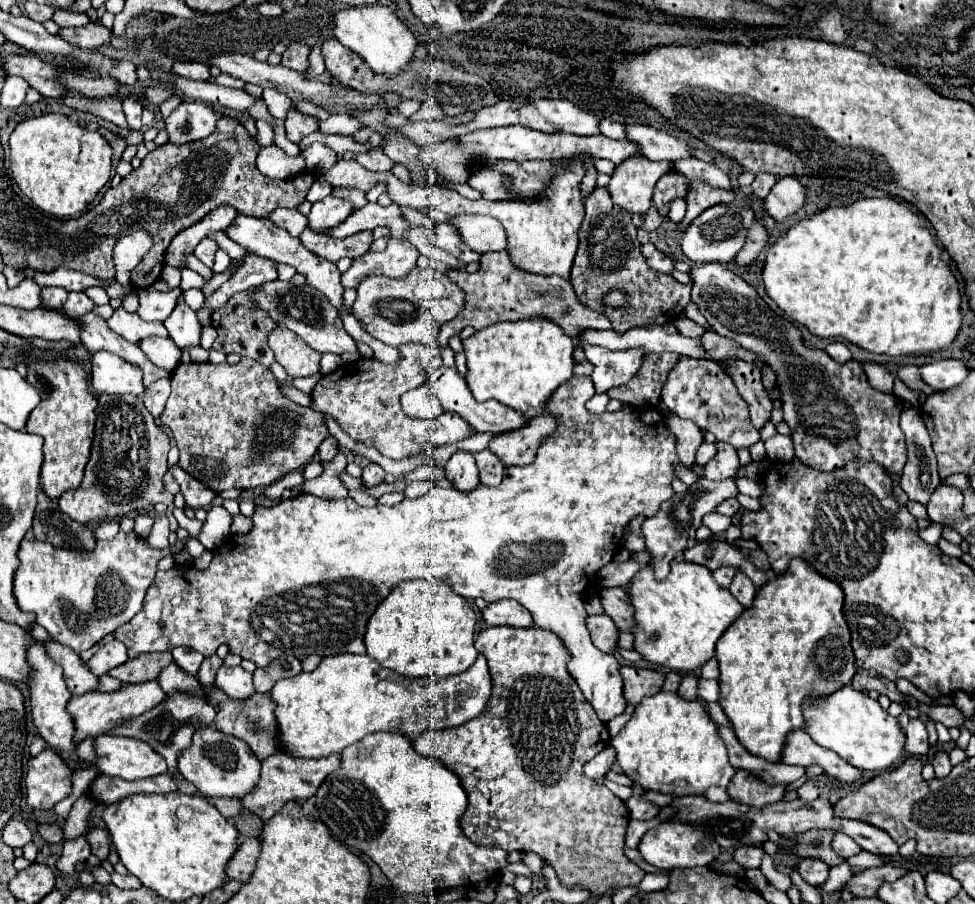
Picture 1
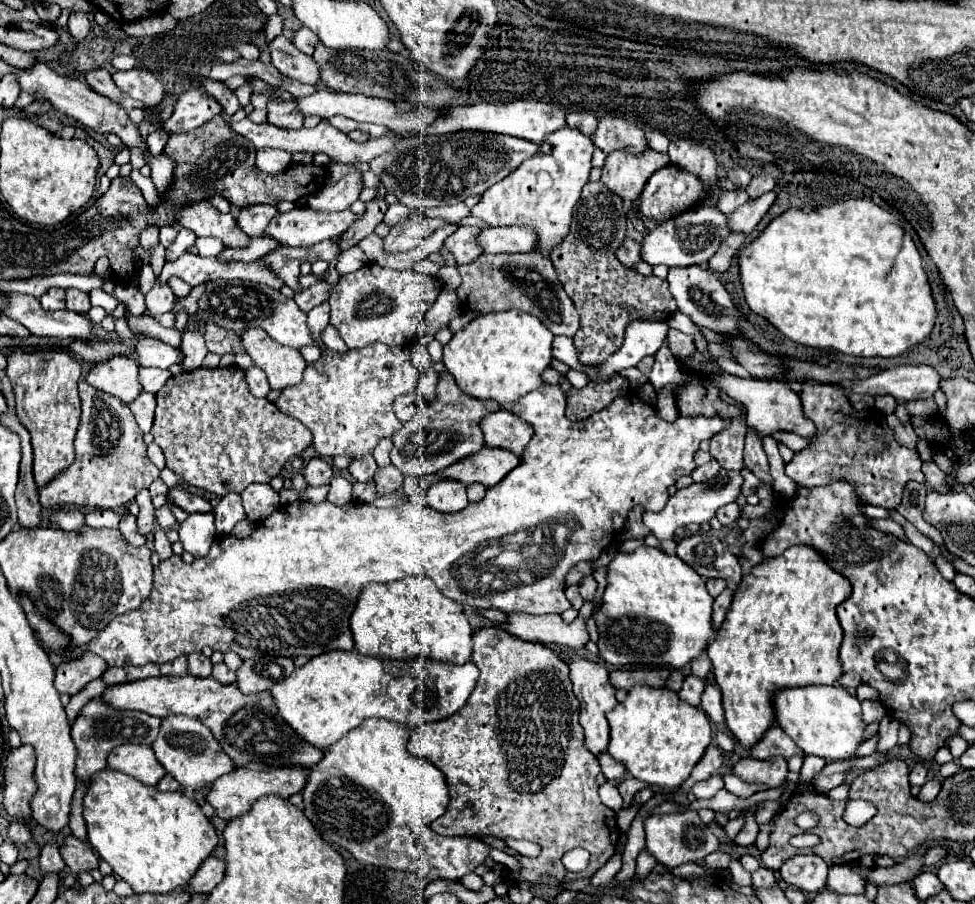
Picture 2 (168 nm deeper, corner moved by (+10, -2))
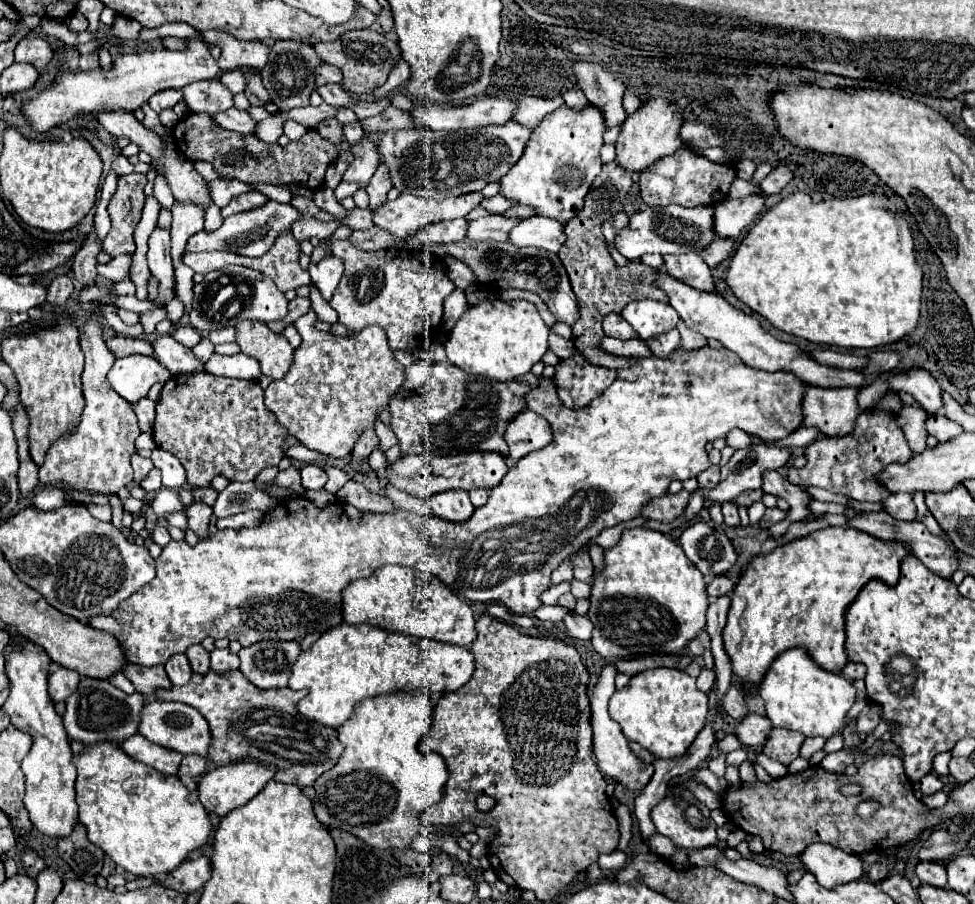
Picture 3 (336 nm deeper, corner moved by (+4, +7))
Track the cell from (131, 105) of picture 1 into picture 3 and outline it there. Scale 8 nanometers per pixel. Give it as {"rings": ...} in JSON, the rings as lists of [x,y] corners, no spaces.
{"rings":[[[93,51],[89,55],[81,55],[81,61],[79,61],[81,69],[83,71],[99,71],[101,65],[99,65],[99,55]]]}

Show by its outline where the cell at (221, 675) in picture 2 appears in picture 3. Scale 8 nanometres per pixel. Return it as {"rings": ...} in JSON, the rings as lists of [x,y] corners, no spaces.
{"rings":[[[229,649],[211,651],[211,669],[213,671],[235,671],[239,669],[239,657]]]}

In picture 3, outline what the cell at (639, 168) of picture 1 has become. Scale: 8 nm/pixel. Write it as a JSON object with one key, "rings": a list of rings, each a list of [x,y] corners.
{"rings":[[[653,97],[647,101],[637,113],[629,115],[629,119],[623,123],[619,139],[615,143],[617,157],[615,161],[619,167],[625,167],[629,173],[643,173],[649,165],[653,165],[663,155],[673,155],[683,143],[679,139],[679,127],[681,127],[681,115],[677,113],[675,105],[667,103],[661,97]]]}

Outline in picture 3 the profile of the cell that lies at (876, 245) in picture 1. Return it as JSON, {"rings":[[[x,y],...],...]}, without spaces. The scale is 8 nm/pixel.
{"rings":[[[793,193],[787,199],[779,201],[773,209],[763,213],[763,217],[755,223],[755,227],[739,243],[735,257],[731,259],[731,265],[729,265],[727,283],[745,305],[749,305],[753,311],[763,315],[771,325],[775,325],[777,329],[781,329],[785,333],[803,337],[813,343],[827,343],[827,345],[839,345],[839,347],[865,347],[865,349],[883,347],[883,345],[895,343],[901,337],[909,335],[911,331],[915,331],[915,327],[919,323],[921,295],[923,295],[923,269],[919,267],[919,263],[915,259],[913,241],[911,241],[911,249],[907,249],[905,243],[909,243],[909,241],[899,239],[899,225],[897,225],[895,213],[889,209],[883,209],[883,207],[873,207],[869,195],[847,197],[847,199],[831,197],[831,199],[815,203],[807,193]]]}

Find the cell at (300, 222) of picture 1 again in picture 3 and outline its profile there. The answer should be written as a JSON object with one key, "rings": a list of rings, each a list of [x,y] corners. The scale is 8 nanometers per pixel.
{"rings":[[[253,189],[253,191],[249,191],[249,193],[243,193],[243,195],[231,199],[231,203],[221,209],[221,215],[223,215],[223,217],[229,217],[229,215],[235,215],[235,213],[239,213],[239,211],[251,211],[251,209],[255,209],[255,207],[263,207],[263,203],[267,203],[267,201],[269,201],[269,199],[267,199],[261,191]]]}

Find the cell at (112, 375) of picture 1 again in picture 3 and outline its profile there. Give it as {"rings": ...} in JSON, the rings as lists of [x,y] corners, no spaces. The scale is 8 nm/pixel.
{"rings":[[[147,355],[117,359],[107,375],[111,387],[129,403],[137,403],[155,383],[165,383],[169,377],[171,373],[157,359]]]}

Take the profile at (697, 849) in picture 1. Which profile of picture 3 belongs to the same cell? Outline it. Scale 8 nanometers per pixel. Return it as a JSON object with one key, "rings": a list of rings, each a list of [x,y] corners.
{"rings":[[[665,797],[653,807],[651,819],[657,833],[669,837],[679,849],[695,851],[719,841],[717,825],[711,819],[709,809],[695,797],[689,801]]]}

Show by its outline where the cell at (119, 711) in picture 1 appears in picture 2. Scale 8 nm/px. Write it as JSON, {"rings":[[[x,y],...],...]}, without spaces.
{"rings":[[[185,674],[173,678],[159,676],[149,680],[137,680],[131,684],[109,686],[103,698],[113,708],[139,710],[157,718],[171,714],[199,718],[211,728],[223,752],[233,760],[235,766],[263,760],[269,766],[299,766],[305,770],[313,770],[323,758],[323,752],[319,748],[301,740],[301,736],[279,716],[273,696],[269,692],[243,694],[237,684],[221,684],[213,676],[195,678],[191,674]]]}

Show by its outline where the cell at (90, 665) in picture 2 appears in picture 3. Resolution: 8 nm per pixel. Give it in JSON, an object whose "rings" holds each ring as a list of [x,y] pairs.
{"rings":[[[53,663],[49,675],[49,695],[53,703],[67,699],[67,695],[71,695],[71,691],[75,691],[75,687],[79,685],[79,679],[81,675],[75,675],[75,671],[67,671],[67,667],[59,667]]]}

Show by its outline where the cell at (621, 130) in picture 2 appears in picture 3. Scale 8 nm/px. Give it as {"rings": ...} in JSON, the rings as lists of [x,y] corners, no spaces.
{"rings":[[[577,61],[573,63],[573,69],[585,97],[601,111],[605,127],[611,129],[623,125],[627,119],[627,111],[623,109],[625,85],[621,83],[621,79],[613,77],[611,73],[603,71],[601,65],[591,61]]]}

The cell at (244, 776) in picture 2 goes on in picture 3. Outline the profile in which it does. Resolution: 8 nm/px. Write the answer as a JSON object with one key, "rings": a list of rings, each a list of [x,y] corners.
{"rings":[[[235,761],[223,767],[213,769],[211,773],[203,775],[203,779],[199,781],[199,799],[205,805],[205,809],[217,815],[227,815],[229,811],[233,811],[235,807],[245,805],[249,799],[253,799],[265,785],[267,781],[271,781],[275,777],[275,769],[271,765],[261,765],[261,763],[253,763],[253,761]]]}

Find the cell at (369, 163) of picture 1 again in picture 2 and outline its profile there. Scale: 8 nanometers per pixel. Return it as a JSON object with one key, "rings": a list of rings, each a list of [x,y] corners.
{"rings":[[[459,130],[453,134],[419,134],[401,138],[401,152],[391,150],[381,154],[369,162],[371,170],[381,178],[387,192],[395,194],[397,200],[411,210],[427,210],[443,204],[459,204],[471,194],[483,194],[493,184],[509,176],[523,160],[533,156],[539,150],[537,144],[529,144],[515,136],[493,134],[493,132],[477,132],[477,130]]]}

